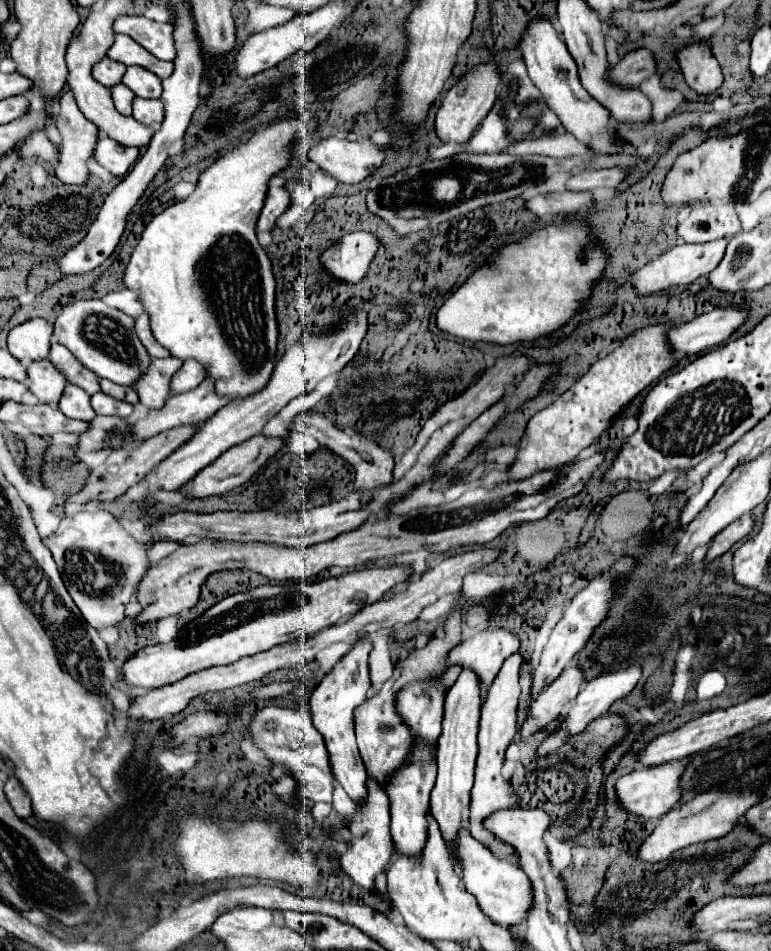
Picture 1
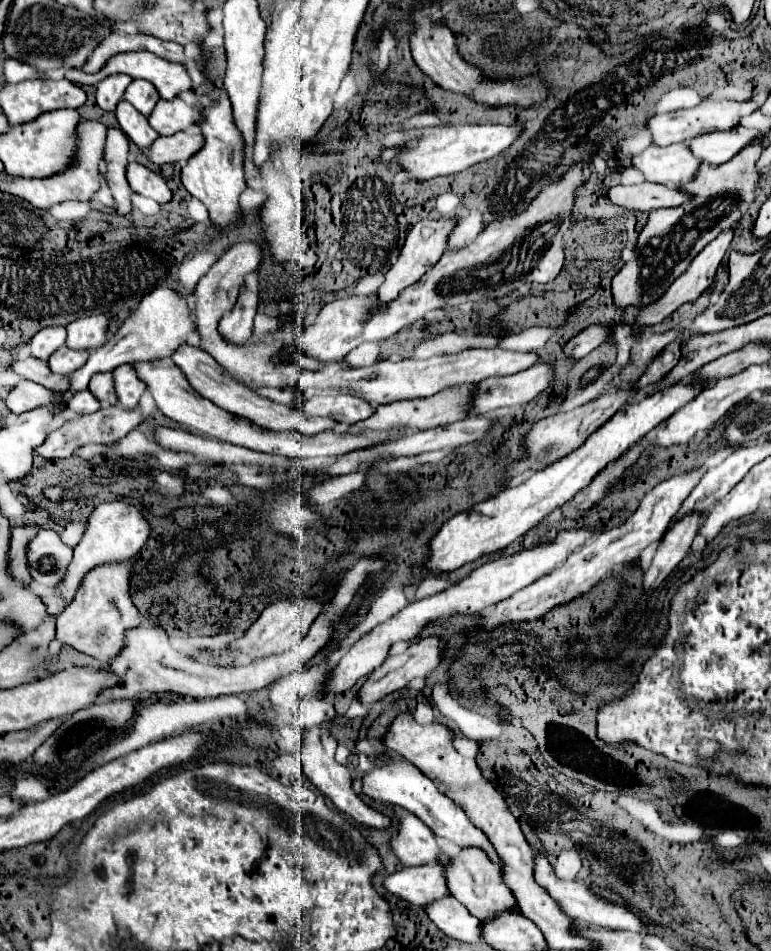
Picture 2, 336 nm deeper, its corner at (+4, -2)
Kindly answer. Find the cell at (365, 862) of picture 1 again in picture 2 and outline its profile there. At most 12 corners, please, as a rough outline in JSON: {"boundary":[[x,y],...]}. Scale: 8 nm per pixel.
{"boundary":[[438,864],[408,866],[382,886],[424,906],[450,894]]}

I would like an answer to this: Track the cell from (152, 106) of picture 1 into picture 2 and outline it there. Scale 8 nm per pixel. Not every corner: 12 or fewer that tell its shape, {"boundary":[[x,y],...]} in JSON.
{"boundary":[[160,98],[148,122],[160,136],[198,124],[200,110]]}

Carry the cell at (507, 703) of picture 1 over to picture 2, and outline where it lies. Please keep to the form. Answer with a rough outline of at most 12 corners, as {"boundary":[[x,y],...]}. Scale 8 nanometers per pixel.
{"boundary":[[542,852],[534,880],[570,918],[598,928],[648,932],[642,918],[564,882]]}

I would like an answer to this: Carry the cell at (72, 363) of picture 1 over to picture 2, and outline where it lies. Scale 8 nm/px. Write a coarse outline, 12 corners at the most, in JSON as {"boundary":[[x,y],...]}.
{"boundary":[[106,316],[66,326],[66,346],[90,350],[106,344]]}

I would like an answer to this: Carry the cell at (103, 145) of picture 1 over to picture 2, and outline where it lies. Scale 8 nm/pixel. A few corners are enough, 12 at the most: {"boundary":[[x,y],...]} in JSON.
{"boundary":[[130,162],[126,178],[134,192],[160,204],[172,198],[164,178]]}

